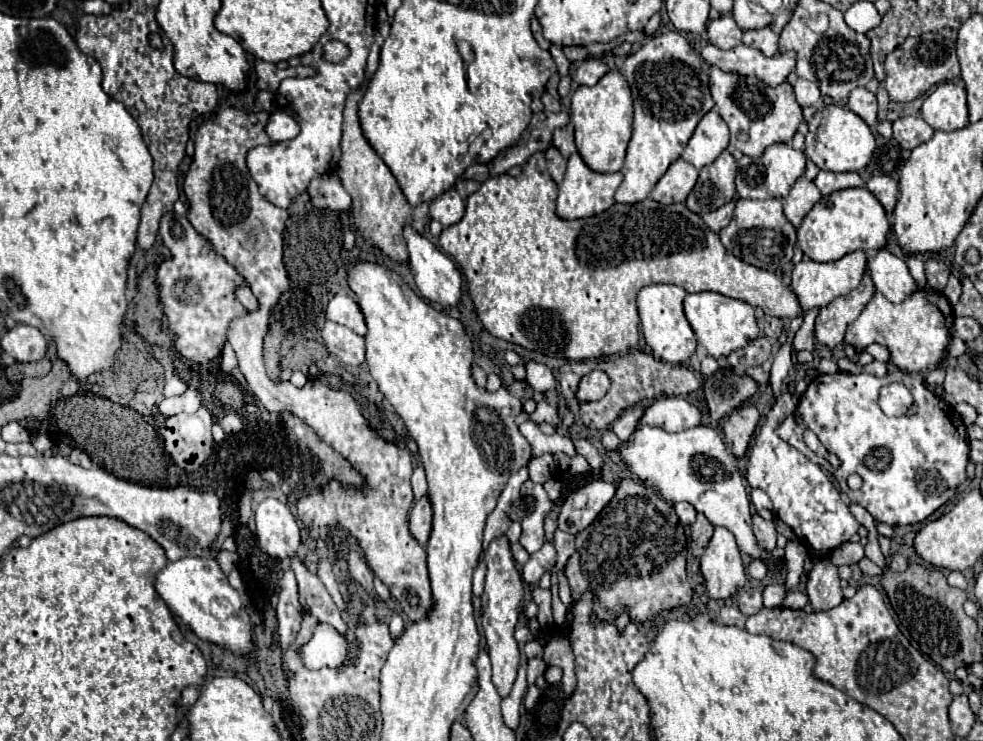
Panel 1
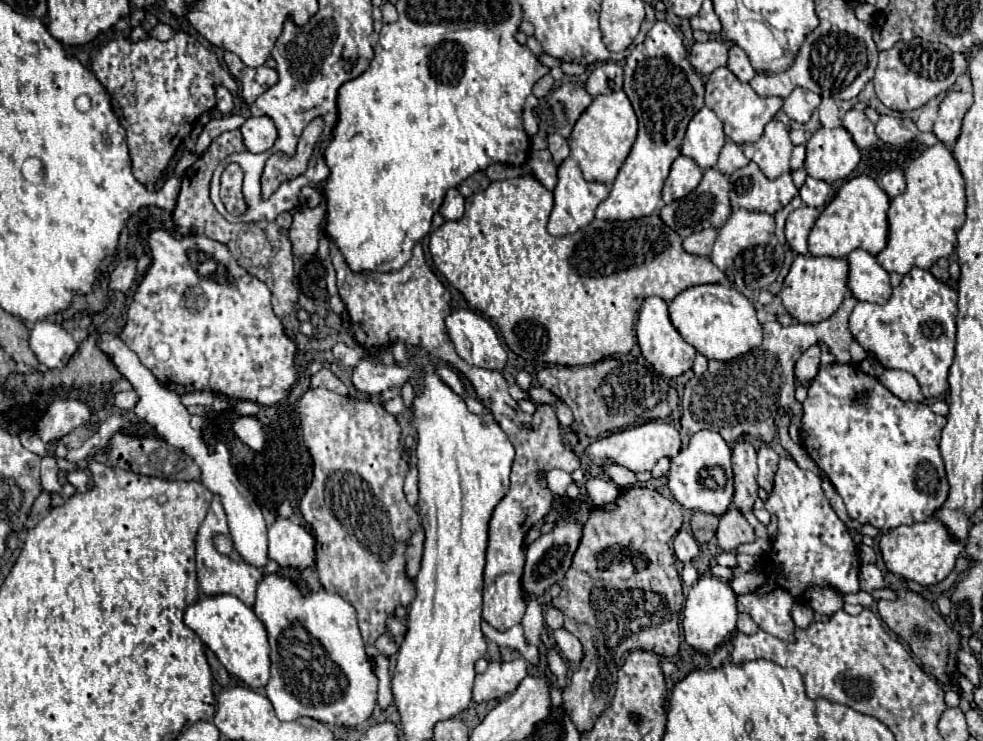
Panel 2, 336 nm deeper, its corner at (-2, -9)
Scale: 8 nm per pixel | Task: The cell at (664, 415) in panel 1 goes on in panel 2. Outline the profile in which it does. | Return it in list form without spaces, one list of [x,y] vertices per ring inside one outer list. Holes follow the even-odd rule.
[[[650,420],[650,422],[640,424],[640,426],[620,430],[620,432],[606,436],[606,438],[596,440],[594,444],[590,444],[586,448],[586,456],[598,466],[602,466],[606,462],[616,462],[632,472],[646,472],[646,470],[652,470],[652,466],[660,458],[676,456],[680,452],[680,446],[682,446],[682,442],[680,442],[678,428],[674,428],[672,424],[668,424],[664,420]]]

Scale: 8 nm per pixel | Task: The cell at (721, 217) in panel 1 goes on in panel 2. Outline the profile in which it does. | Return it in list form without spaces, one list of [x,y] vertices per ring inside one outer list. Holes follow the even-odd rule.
[[[706,228],[702,232],[696,232],[688,238],[684,238],[684,250],[690,254],[696,254],[696,256],[710,256],[716,236],[718,236],[716,228]]]

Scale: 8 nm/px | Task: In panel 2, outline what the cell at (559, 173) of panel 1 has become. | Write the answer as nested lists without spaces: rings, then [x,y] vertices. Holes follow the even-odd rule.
[[[548,150],[532,152],[530,158],[528,158],[528,166],[532,168],[532,172],[534,172],[538,182],[542,182],[548,190],[554,190],[556,180],[558,180],[558,176],[556,176],[558,168],[556,168],[556,164],[554,164],[554,160],[552,160]]]

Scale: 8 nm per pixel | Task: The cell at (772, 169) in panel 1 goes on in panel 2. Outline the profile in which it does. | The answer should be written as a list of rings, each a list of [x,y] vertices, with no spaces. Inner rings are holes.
[[[750,162],[730,176],[730,202],[734,210],[746,208],[752,212],[762,210],[776,214],[790,204],[794,196],[798,196],[798,188],[788,172],[770,180],[754,162]]]

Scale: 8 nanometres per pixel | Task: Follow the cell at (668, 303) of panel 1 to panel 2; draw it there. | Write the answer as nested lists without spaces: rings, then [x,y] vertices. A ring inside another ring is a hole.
[[[650,296],[644,300],[638,320],[636,320],[636,334],[638,334],[638,344],[642,350],[642,356],[654,366],[654,370],[658,374],[662,374],[666,378],[678,378],[680,374],[684,374],[686,370],[692,368],[696,350],[688,342],[684,342],[680,332],[672,326],[668,304],[662,298]]]

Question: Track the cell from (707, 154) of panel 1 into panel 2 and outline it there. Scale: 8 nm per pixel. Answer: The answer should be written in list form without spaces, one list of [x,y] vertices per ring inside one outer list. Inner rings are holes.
[[[704,106],[688,124],[682,142],[682,154],[692,158],[700,168],[716,166],[718,154],[726,142],[722,126],[722,120],[710,108]]]

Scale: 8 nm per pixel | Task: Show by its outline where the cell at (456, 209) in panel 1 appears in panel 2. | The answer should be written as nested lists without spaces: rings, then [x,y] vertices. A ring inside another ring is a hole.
[[[456,188],[448,190],[444,204],[440,206],[440,214],[444,220],[454,220],[454,222],[464,216],[464,196]]]

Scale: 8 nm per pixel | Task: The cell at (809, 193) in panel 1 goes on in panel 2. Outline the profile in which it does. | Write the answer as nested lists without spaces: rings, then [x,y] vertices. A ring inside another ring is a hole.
[[[806,204],[796,208],[788,216],[788,220],[786,220],[786,240],[788,240],[790,248],[796,254],[808,254],[806,238],[808,238],[808,232],[814,226],[818,216],[820,216],[820,210],[818,208],[810,208]]]

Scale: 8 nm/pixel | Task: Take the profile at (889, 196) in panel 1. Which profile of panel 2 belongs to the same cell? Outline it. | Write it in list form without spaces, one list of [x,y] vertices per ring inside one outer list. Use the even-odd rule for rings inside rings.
[[[890,170],[888,174],[884,174],[884,178],[880,180],[882,190],[888,194],[888,198],[896,198],[898,194],[902,194],[906,190],[906,182],[904,182],[904,172],[902,170]]]

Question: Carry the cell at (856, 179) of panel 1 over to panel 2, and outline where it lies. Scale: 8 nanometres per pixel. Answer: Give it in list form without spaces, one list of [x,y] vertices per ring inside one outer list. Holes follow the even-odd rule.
[[[806,178],[804,186],[800,188],[800,198],[804,200],[804,204],[814,206],[814,208],[824,208],[828,204],[832,196],[832,186],[824,180],[816,180],[816,178]]]

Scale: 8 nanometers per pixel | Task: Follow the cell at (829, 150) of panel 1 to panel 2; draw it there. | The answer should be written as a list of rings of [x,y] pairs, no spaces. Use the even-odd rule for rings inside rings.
[[[842,126],[816,130],[806,144],[804,168],[812,178],[824,182],[846,180],[860,162],[860,150]]]

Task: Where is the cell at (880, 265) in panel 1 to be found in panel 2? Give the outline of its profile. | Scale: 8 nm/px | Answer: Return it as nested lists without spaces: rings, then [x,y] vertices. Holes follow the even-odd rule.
[[[854,250],[848,256],[848,288],[856,300],[886,304],[892,296],[888,272],[866,250]]]

